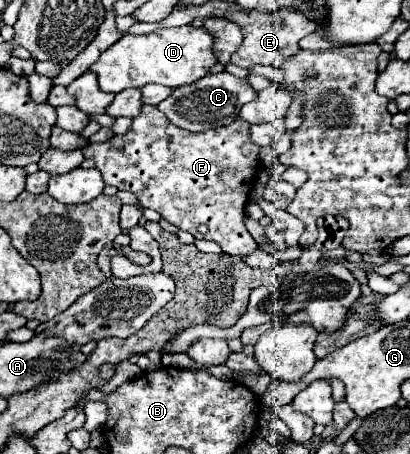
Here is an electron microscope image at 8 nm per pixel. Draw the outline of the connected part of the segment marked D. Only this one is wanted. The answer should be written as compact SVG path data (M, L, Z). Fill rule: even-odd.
M180 26L180 28L160 28L146 36L124 34L114 46L104 50L100 58L90 66L96 74L102 92L118 94L126 88L142 88L144 84L164 84L178 88L192 84L208 74L216 64L212 54L212 36L204 28Z

